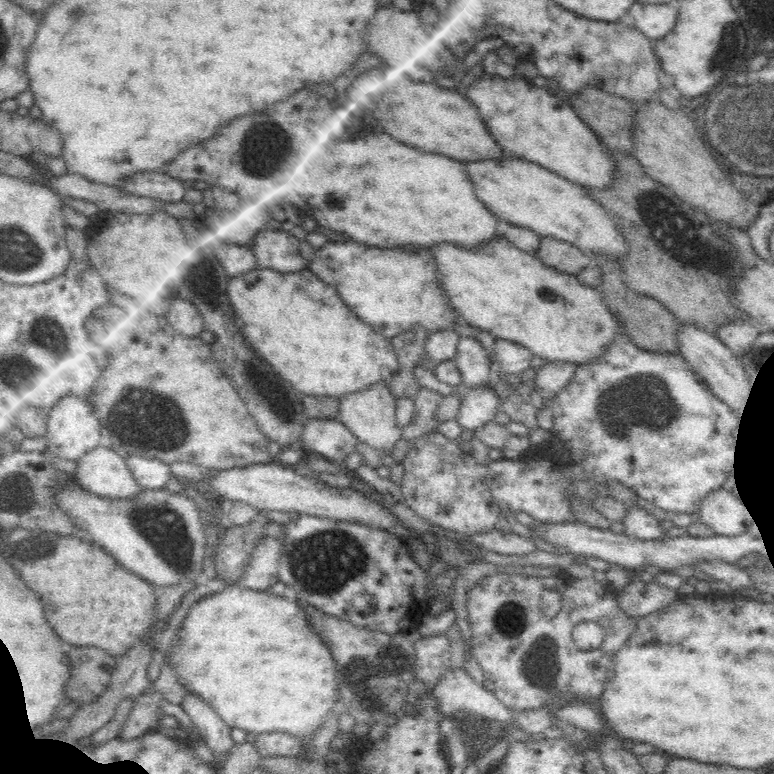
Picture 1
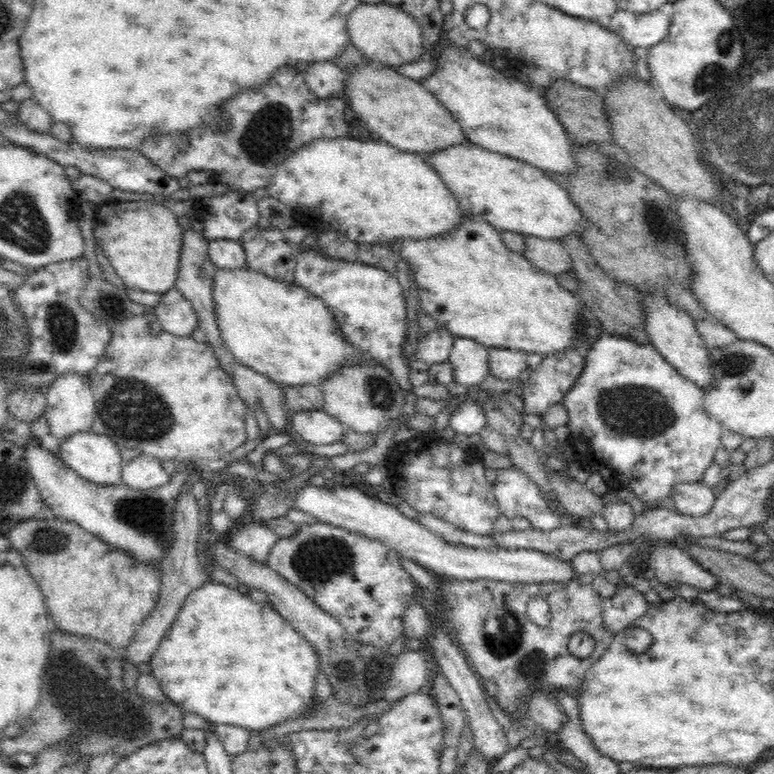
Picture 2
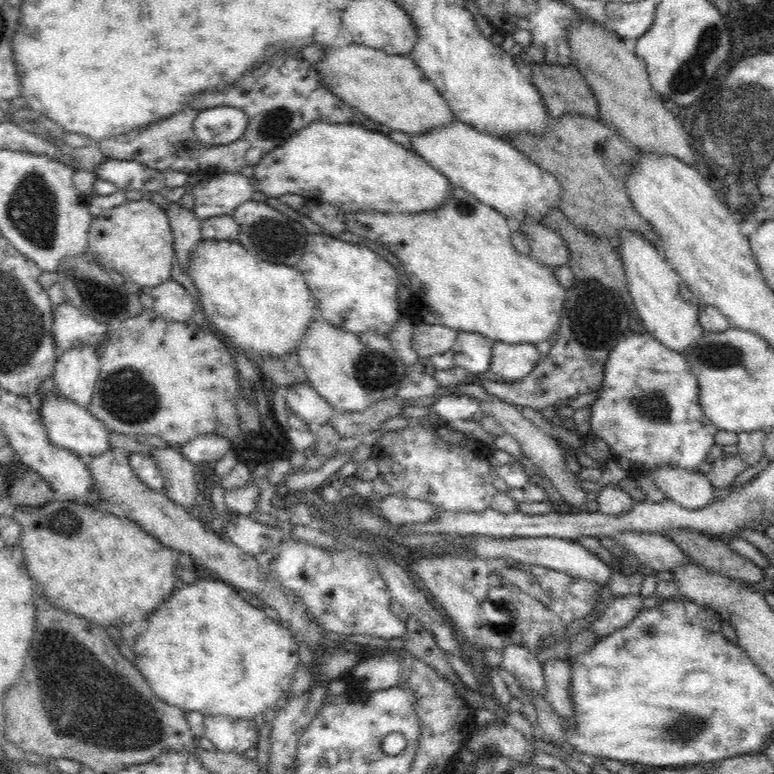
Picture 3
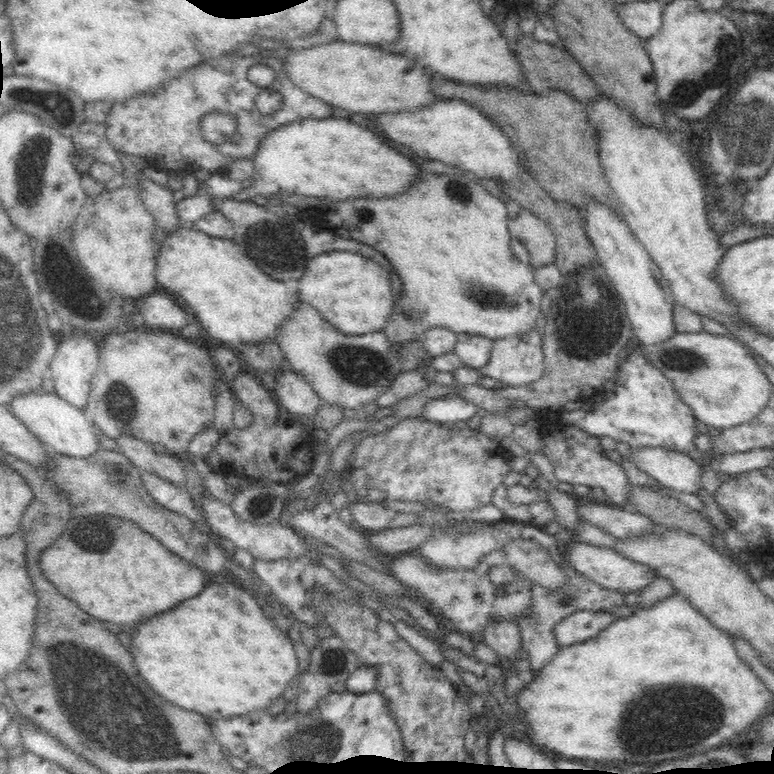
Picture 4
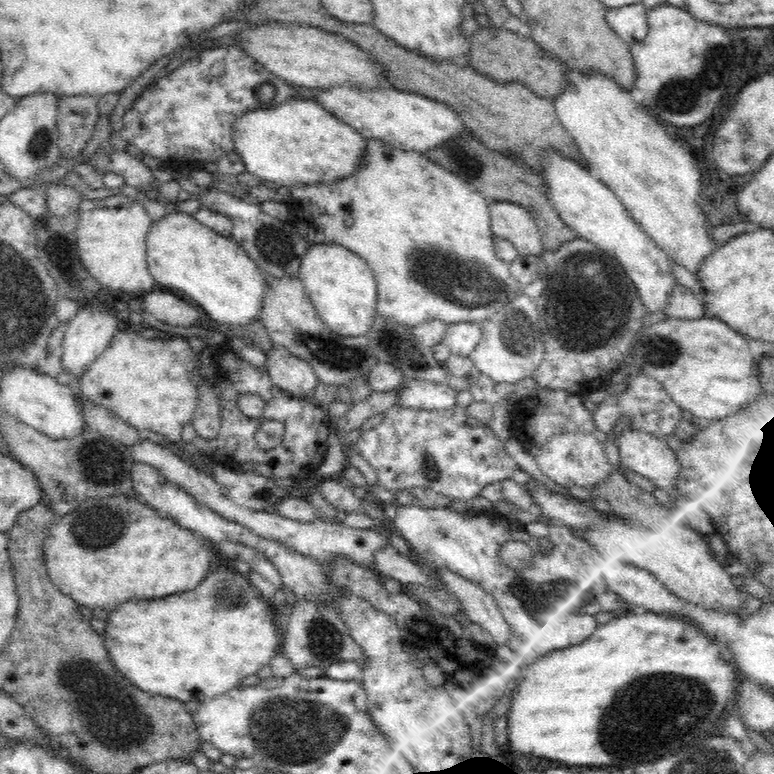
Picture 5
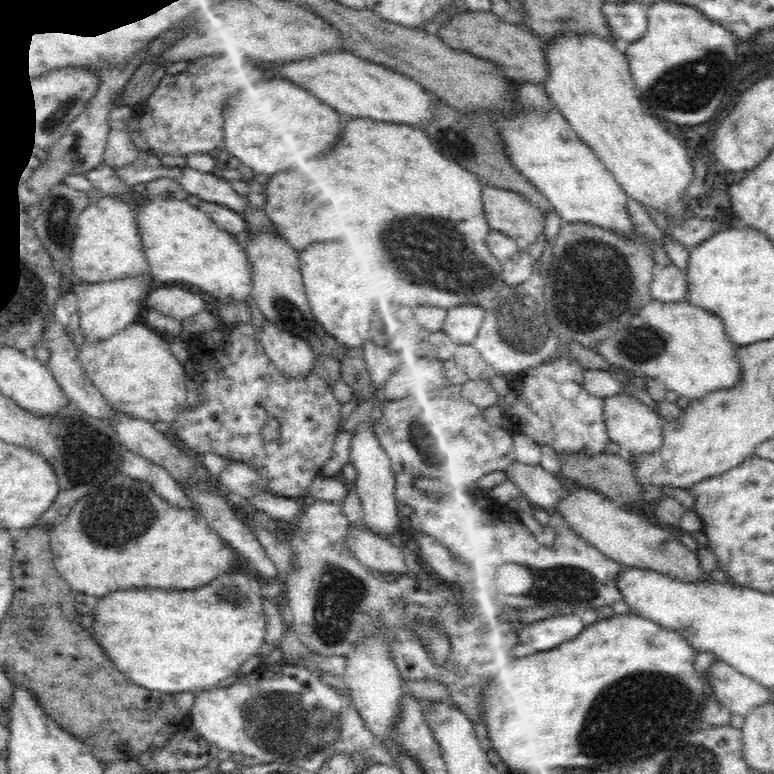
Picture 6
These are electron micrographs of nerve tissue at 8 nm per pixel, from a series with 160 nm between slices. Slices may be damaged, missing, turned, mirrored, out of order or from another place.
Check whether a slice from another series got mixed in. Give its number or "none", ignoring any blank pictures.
none

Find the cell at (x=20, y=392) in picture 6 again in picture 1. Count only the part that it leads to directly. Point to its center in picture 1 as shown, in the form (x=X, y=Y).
(x=102, y=473)

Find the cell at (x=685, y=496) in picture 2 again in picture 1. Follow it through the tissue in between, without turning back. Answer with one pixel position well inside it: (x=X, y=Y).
(x=728, y=516)

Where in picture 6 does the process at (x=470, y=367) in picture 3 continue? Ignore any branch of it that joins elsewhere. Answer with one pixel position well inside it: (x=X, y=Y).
(x=461, y=325)

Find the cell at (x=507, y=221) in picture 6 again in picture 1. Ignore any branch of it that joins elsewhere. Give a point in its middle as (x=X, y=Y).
(x=563, y=257)

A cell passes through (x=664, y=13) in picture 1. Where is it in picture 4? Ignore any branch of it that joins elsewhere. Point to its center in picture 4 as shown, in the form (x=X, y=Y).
(x=643, y=19)

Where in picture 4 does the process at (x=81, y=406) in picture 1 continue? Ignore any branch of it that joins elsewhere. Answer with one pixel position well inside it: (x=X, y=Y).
(x=77, y=359)

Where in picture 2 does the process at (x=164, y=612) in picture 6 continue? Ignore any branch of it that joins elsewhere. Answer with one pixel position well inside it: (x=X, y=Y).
(x=237, y=663)

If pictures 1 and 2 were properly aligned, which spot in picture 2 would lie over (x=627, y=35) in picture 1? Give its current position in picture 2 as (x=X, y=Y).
(x=623, y=44)

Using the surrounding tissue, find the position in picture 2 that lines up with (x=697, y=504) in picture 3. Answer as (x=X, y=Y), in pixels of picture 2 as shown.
(x=688, y=505)

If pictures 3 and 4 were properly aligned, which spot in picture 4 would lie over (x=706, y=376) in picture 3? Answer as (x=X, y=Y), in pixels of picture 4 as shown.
(x=697, y=380)

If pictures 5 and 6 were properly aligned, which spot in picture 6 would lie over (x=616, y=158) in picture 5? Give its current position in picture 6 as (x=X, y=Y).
(x=618, y=152)

